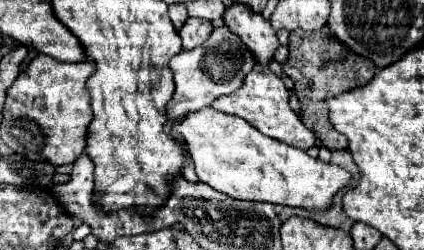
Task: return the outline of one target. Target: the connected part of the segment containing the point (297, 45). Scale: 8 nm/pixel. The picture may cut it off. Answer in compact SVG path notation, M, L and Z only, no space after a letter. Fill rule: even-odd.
M325 25L319 31L307 33L307 31L293 31L289 35L289 59L283 63L283 71L291 77L297 97L299 97L299 115L303 123L317 133L321 143L327 149L347 149L347 137L337 133L335 129L329 129L327 109L325 109L325 97L335 97L347 89L361 87L369 83L377 71L375 63L371 59L363 59L363 55L355 55L353 51L347 51L343 43L339 43Z

